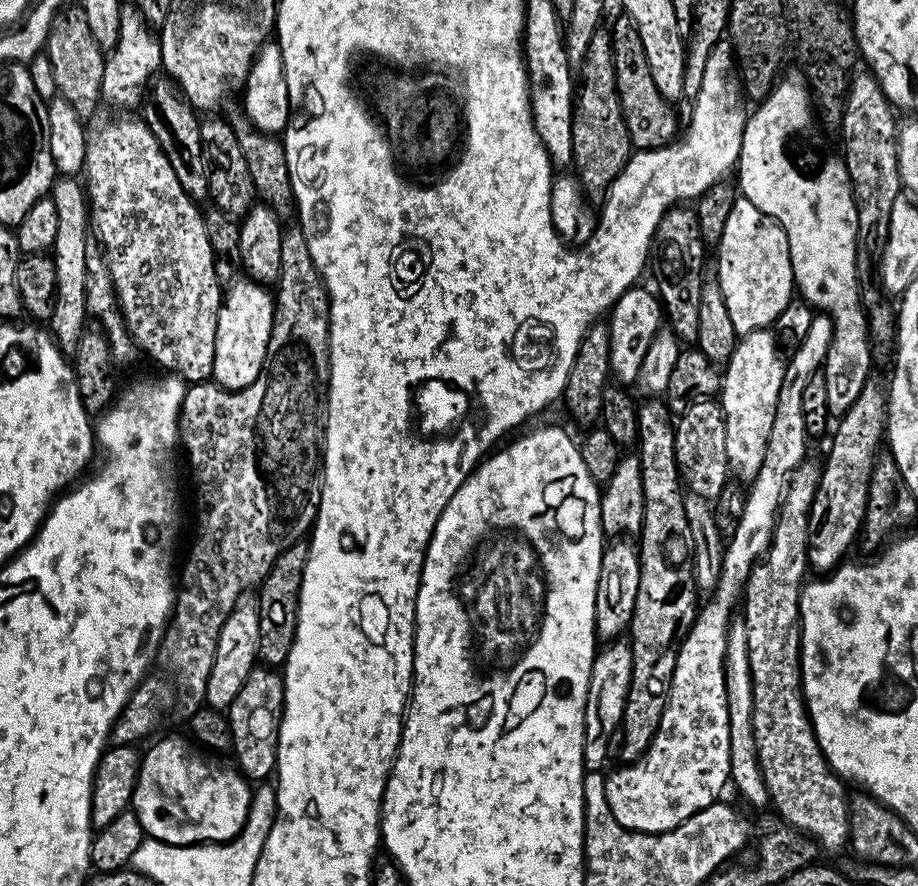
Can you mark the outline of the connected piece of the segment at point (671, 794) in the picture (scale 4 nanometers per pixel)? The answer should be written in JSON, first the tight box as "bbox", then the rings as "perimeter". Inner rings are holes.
{"bbox":[605,647,732,832],"perimeter":[[[685,647],[682,652],[682,664],[674,670],[674,678],[672,679],[672,689],[668,695],[668,705],[664,707],[662,714],[662,722],[658,726],[658,730],[654,734],[654,738],[650,742],[648,751],[640,757],[639,760],[629,763],[627,766],[620,766],[617,772],[608,772],[605,779],[605,796],[606,802],[609,803],[613,816],[624,828],[631,832],[669,832],[674,830],[682,822],[686,822],[686,818],[690,818],[694,814],[698,814],[702,810],[706,810],[706,806],[717,803],[721,799],[720,791],[724,787],[729,787],[732,771],[730,770],[730,714],[728,713],[728,699],[726,698],[726,686],[724,685],[724,669],[718,663],[721,659],[717,649],[707,647]]]}

